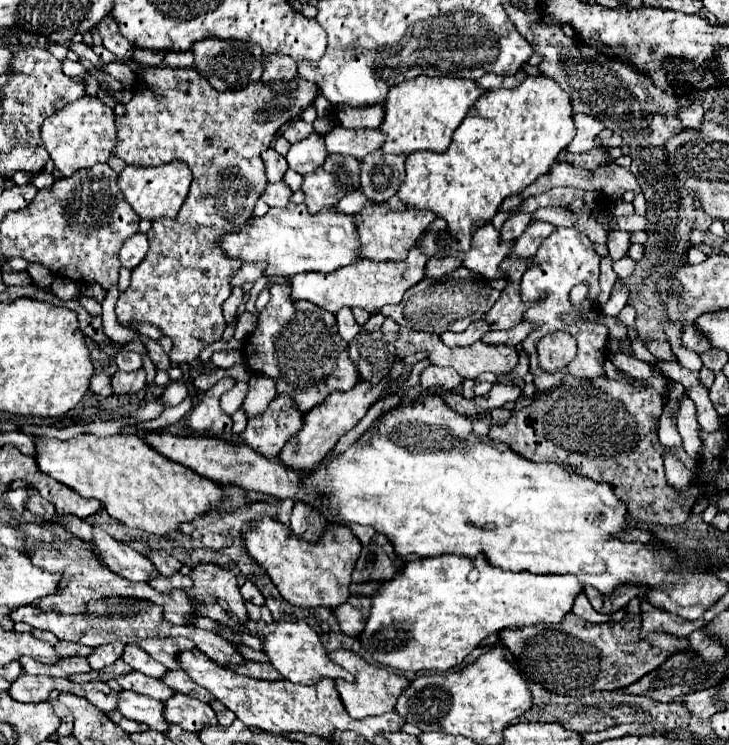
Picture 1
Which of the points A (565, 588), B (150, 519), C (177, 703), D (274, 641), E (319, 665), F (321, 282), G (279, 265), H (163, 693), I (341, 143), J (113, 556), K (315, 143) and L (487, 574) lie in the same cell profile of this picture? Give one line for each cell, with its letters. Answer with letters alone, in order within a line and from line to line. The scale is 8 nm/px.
A L
B
C
D E
F
G
H
I
J
K

